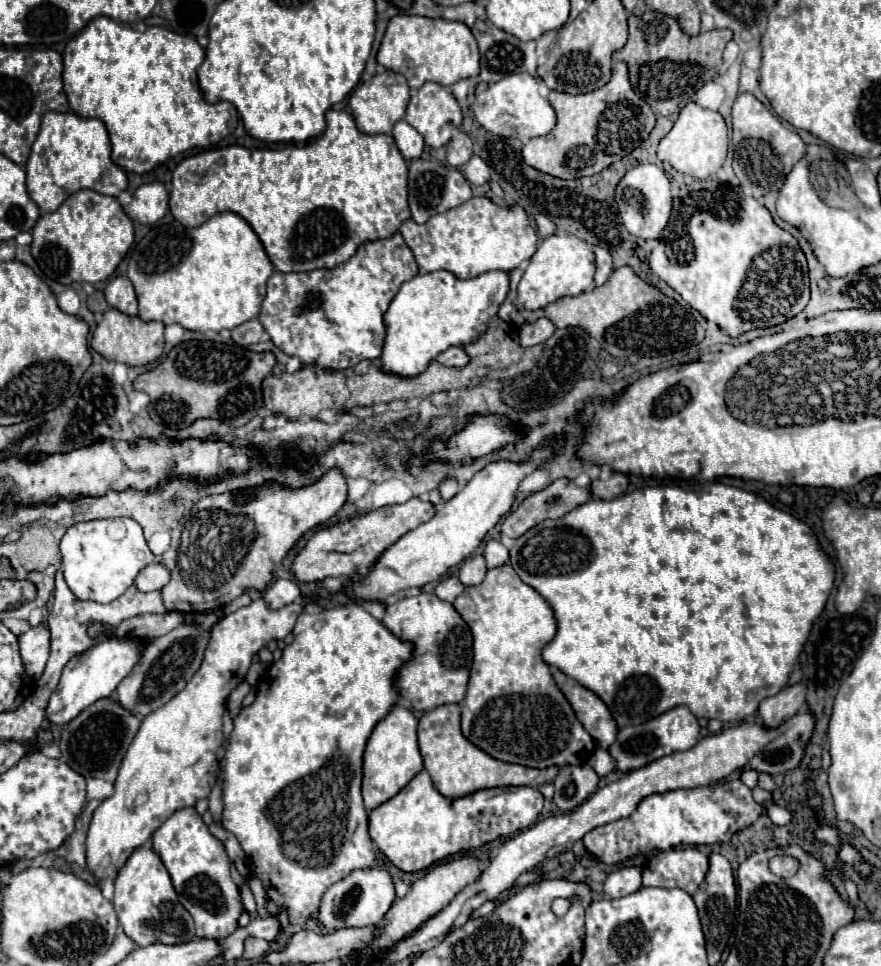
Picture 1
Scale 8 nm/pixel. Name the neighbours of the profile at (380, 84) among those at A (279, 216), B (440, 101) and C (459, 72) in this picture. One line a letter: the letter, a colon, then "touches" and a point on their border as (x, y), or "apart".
A: touches (361, 130)
B: touches (408, 103)
C: touches (400, 74)

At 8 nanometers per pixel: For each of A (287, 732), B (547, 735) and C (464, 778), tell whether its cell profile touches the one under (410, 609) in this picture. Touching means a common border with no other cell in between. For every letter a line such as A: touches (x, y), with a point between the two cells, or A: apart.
A: touches (406, 662)
B: touches (472, 648)
C: touches (439, 706)

